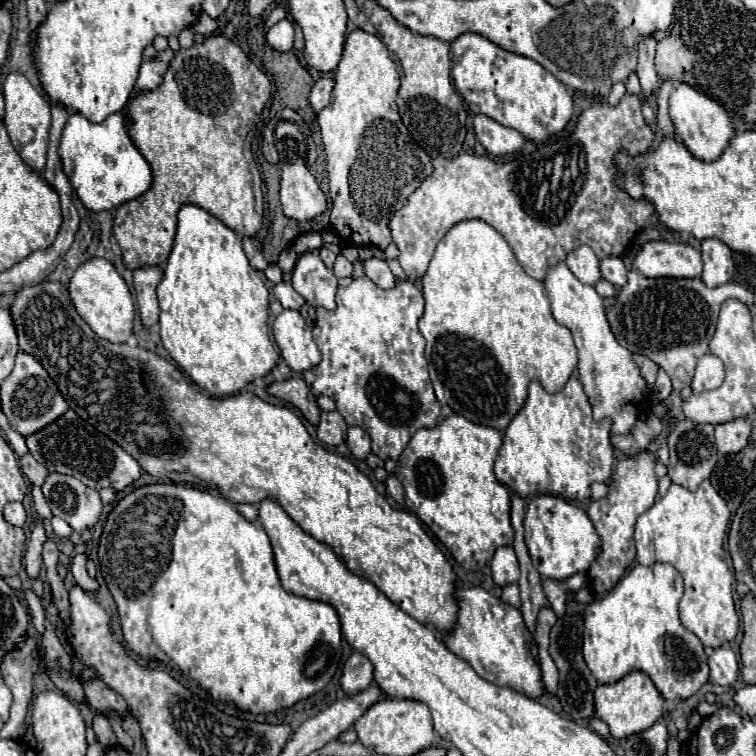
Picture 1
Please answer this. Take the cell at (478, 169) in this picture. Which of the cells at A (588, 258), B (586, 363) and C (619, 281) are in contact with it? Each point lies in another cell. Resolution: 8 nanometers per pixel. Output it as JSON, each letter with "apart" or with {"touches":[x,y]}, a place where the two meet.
{"A":{"touches":[587,246]},"B":{"touches":[551,267]},"C":{"touches":[610,256]}}

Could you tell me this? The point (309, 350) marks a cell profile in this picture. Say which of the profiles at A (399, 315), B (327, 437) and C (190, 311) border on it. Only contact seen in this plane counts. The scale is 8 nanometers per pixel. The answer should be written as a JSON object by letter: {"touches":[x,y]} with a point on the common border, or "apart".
{"A":{"touches":[317,348]},"B":"apart","C":{"touches":[273,340]}}

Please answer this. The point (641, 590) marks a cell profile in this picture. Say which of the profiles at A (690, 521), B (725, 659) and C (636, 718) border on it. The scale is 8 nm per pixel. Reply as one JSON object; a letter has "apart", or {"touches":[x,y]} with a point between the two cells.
{"A":{"touches":[680,600]},"B":{"touches":[708,665]},"C":{"touches":[645,674]}}

